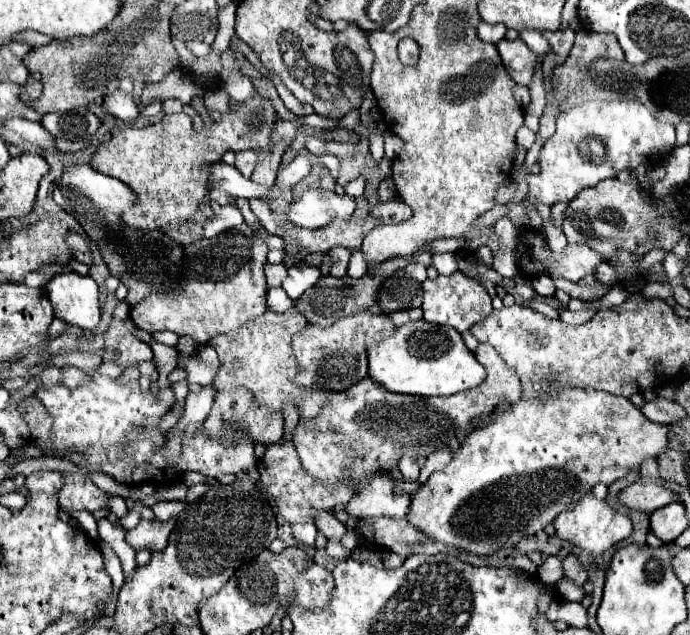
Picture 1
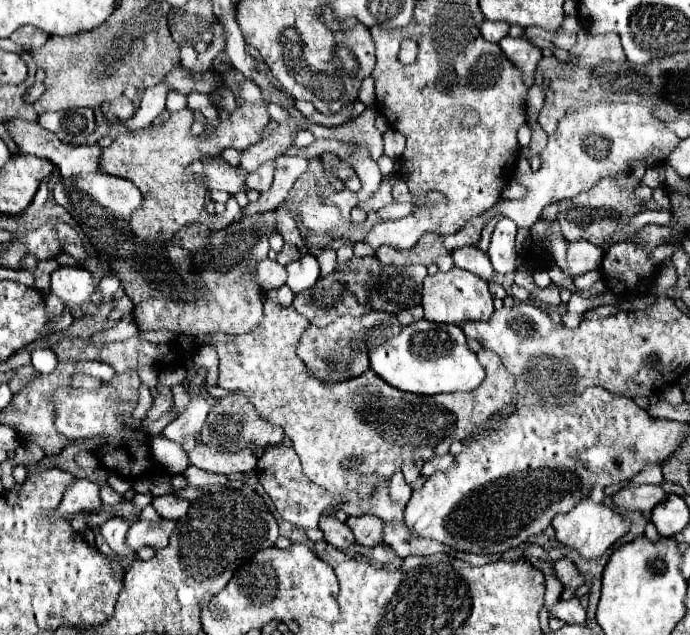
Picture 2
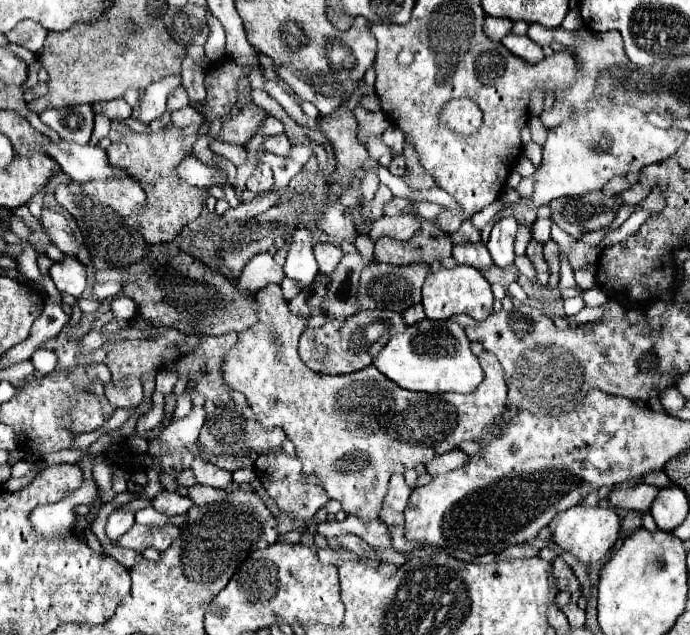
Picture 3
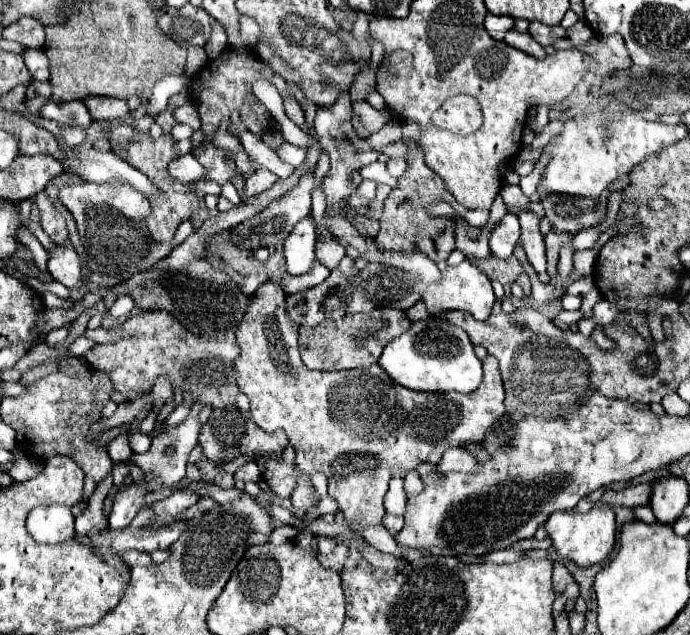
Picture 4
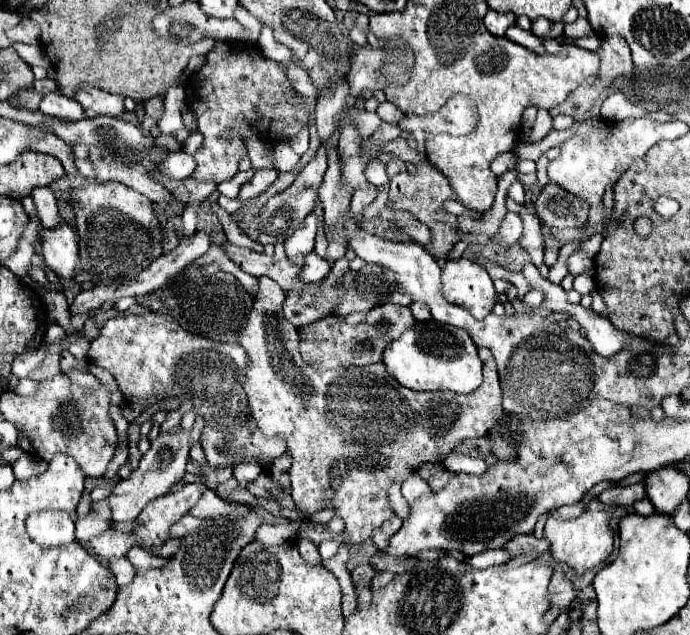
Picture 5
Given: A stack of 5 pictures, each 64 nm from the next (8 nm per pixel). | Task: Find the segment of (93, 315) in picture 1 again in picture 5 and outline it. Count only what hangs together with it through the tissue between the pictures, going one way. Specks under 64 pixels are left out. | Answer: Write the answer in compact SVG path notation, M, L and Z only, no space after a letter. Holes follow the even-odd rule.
M62 224L56 230L44 230L42 252L46 266L60 278L72 280L76 276L78 262L78 244L70 224Z

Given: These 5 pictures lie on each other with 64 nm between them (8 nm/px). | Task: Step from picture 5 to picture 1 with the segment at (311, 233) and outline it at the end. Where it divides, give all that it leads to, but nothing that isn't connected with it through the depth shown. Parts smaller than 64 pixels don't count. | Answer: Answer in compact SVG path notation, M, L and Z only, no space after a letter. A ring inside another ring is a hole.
M302 262L294 268L288 268L288 276L282 282L282 288L286 290L290 300L298 300L304 294L304 290L316 284L318 278L320 278L320 270Z

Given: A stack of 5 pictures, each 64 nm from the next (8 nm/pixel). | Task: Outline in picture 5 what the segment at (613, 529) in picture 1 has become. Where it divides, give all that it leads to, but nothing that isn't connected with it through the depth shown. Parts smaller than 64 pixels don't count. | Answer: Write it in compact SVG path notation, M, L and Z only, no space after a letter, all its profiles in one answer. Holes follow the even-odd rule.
M586 510L584 514L580 514L578 518L572 518L572 520L564 520L564 518L560 518L552 512L546 520L546 526L544 526L544 538L550 540L550 544L552 544L550 554L556 562L568 564L578 574L582 574L590 568L606 562L606 558L612 554L614 534L612 534L612 528L610 528L610 512L606 512L606 510L596 510L596 512Z

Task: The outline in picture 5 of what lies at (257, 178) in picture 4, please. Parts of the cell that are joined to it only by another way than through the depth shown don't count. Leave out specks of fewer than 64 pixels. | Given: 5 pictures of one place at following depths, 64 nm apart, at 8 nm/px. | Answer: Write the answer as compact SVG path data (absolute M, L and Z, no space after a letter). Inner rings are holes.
M264 172L264 174L256 174L240 188L238 198L244 202L248 198L254 198L258 194L262 194L274 180L278 178L278 172Z

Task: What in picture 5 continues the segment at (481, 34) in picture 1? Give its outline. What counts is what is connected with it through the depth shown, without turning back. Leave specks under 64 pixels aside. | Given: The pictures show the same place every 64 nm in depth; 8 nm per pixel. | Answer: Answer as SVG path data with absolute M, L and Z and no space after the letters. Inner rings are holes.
M490 10L490 12L484 16L484 26L486 26L488 32L494 34L494 36L504 36L506 28L512 26L514 22L516 22L516 16L510 14L510 12L508 12L508 14L500 14L500 12Z

